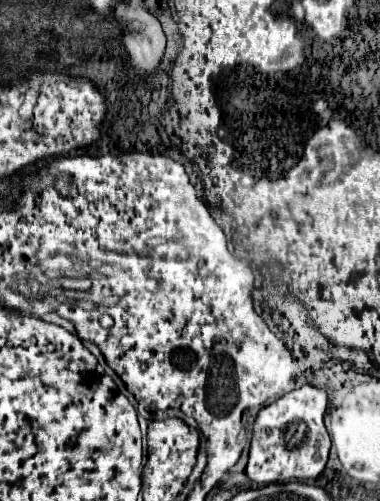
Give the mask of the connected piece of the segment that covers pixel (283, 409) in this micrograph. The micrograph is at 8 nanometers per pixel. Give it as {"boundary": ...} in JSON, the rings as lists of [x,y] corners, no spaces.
{"boundary":[[[304,384],[276,402],[264,406],[254,424],[254,436],[250,446],[250,458],[246,474],[258,484],[290,482],[290,480],[312,480],[322,474],[328,460],[328,432],[324,426],[326,392],[310,384]]]}

